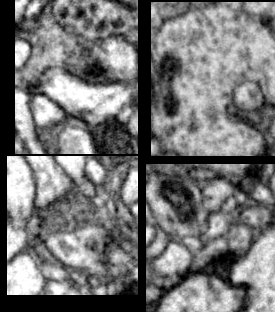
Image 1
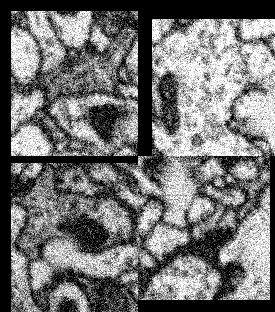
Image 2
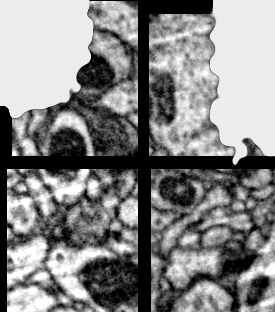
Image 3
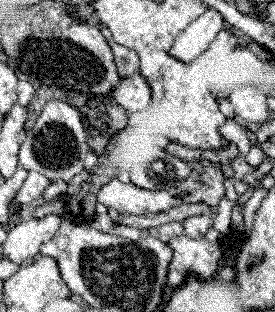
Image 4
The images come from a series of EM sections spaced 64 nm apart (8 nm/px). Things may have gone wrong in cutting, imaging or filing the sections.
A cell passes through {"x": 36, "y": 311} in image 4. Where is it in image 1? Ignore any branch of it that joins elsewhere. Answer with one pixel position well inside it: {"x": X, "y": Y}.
{"x": 17, "y": 285}

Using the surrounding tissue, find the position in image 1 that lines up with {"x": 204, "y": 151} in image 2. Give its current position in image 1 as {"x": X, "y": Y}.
{"x": 203, "y": 134}

